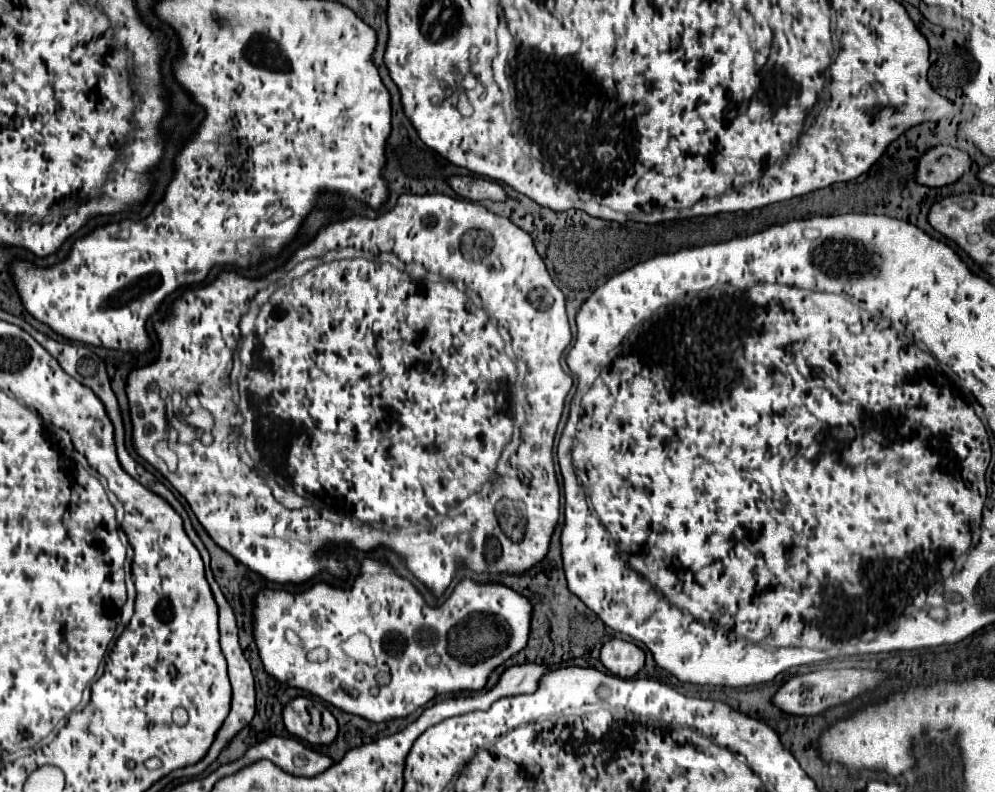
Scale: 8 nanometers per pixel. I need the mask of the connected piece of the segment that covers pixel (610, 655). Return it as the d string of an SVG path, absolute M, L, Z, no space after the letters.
M611 639L601 649L601 663L617 677L633 677L645 665L645 653L631 641Z

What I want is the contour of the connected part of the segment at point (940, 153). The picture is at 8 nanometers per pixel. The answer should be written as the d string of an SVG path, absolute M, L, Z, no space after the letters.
M937 145L921 157L915 177L921 185L943 187L965 175L971 169L971 163L973 159L967 151L951 145Z

